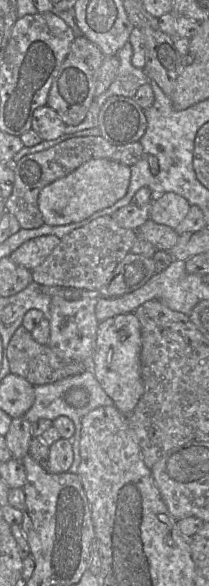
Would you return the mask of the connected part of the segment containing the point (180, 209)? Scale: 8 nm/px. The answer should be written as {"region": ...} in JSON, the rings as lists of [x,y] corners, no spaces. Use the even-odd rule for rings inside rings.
{"region":[[[174,192],[153,194],[150,219],[175,229],[186,217],[190,206],[184,197]]]}

